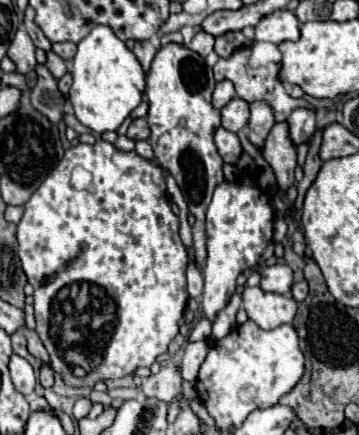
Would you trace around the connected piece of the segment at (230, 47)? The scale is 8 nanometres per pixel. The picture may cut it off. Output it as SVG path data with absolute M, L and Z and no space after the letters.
M225 32L225 34L221 34L221 36L215 38L215 52L221 58L229 58L237 50L251 48L251 46L253 46L253 40L249 40L247 36L243 36L243 32Z

